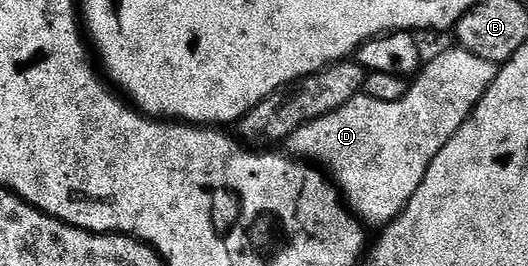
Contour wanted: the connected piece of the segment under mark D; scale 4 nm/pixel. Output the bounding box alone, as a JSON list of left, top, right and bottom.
[284,49,499,229]

